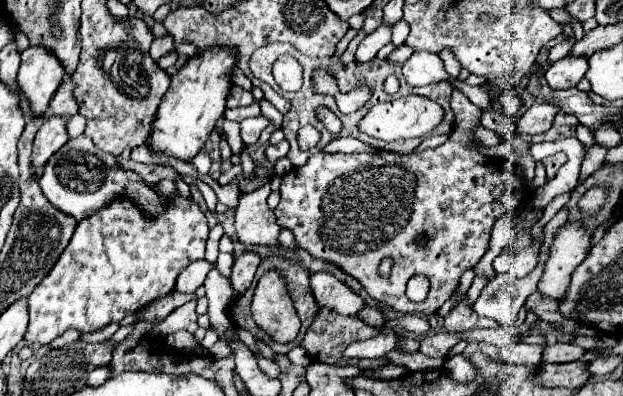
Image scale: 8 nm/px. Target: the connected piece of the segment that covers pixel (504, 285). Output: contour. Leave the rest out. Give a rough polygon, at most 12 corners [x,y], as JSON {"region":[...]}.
{"region":[[568,206],[546,224],[540,262],[526,278],[498,274],[474,304],[478,316],[500,326],[516,320],[540,280],[556,228]]}

